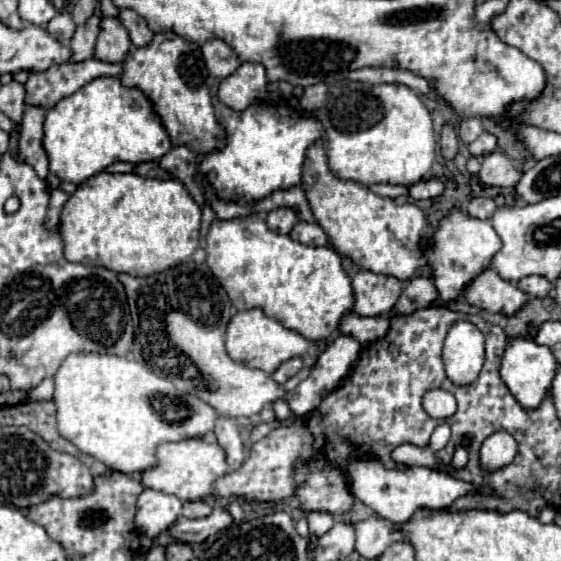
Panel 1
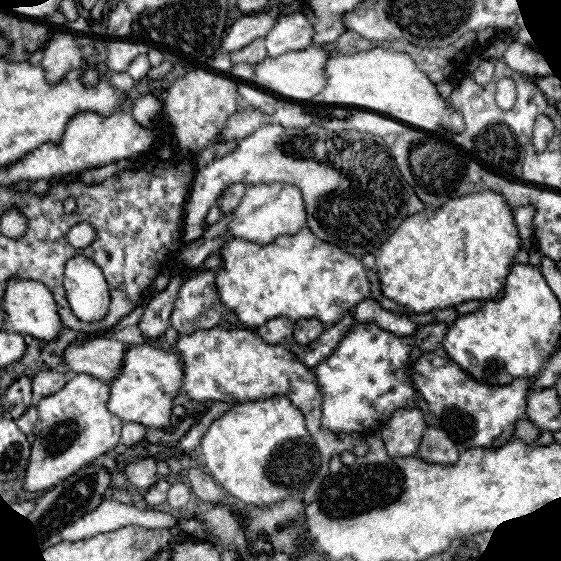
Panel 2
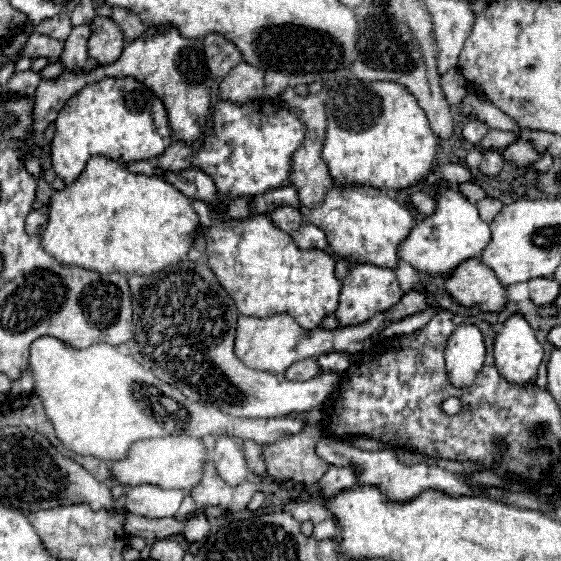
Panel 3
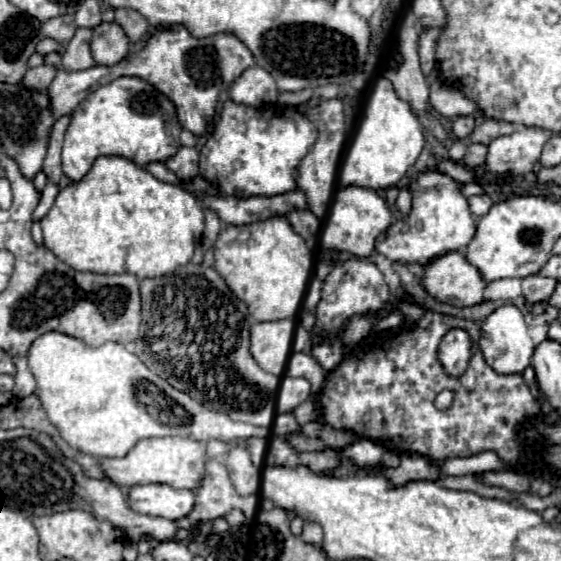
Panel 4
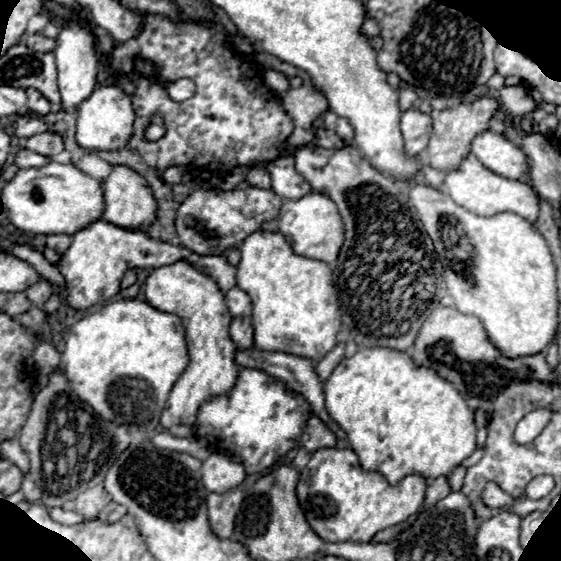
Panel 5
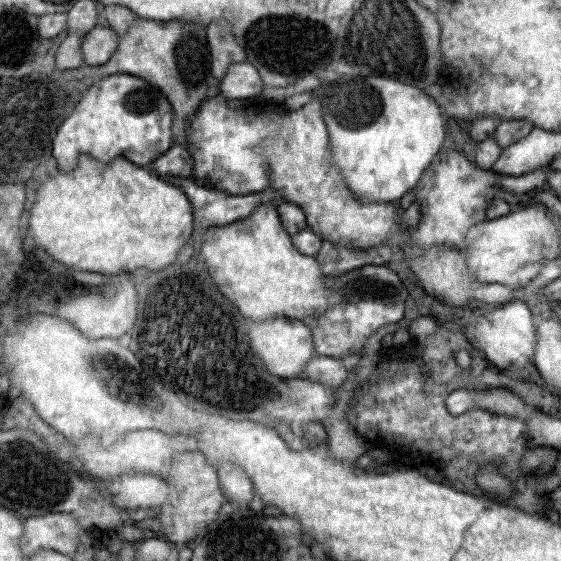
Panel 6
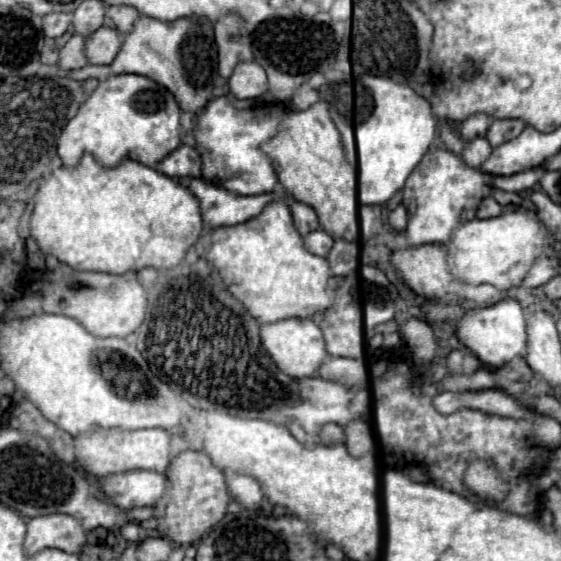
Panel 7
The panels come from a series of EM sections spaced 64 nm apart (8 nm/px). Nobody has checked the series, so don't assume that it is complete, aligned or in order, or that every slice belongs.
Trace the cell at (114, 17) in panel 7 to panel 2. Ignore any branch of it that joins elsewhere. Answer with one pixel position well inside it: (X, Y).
(528, 433)

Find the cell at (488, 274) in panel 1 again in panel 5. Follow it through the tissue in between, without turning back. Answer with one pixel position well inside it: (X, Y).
(129, 204)

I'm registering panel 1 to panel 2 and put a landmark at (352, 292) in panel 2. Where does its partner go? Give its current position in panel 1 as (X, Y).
(227, 233)

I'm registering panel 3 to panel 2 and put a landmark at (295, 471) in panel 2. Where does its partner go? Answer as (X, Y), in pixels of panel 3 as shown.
(355, 101)

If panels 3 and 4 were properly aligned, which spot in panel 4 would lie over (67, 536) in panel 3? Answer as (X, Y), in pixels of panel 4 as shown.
(72, 537)

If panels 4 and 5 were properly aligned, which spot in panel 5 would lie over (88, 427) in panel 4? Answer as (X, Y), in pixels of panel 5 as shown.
(524, 247)

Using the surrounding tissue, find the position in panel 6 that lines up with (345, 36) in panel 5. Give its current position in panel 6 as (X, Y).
(339, 526)

